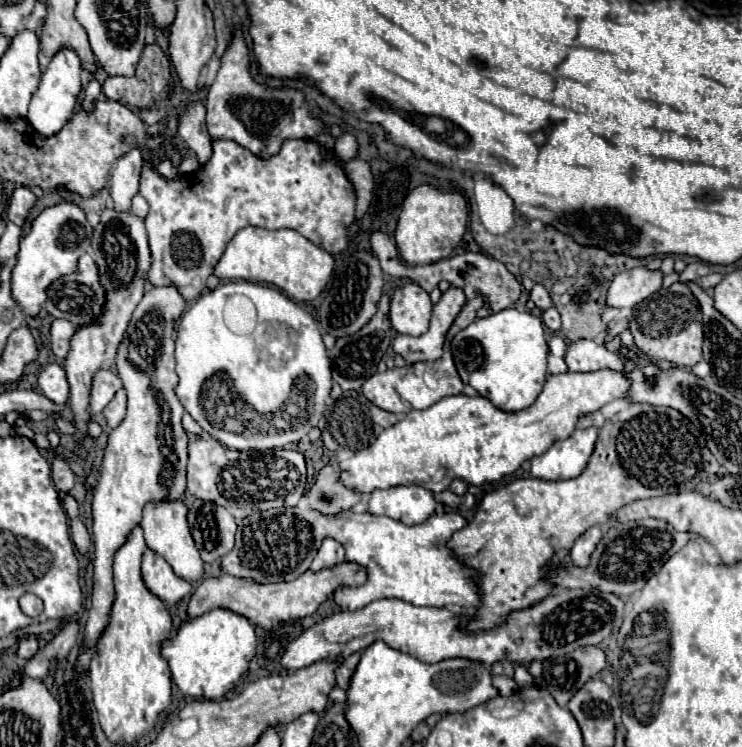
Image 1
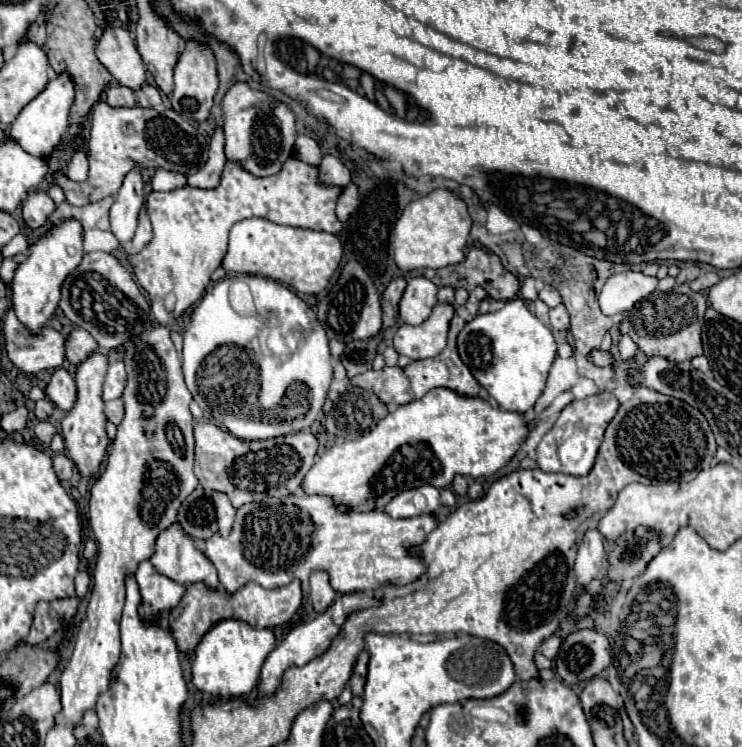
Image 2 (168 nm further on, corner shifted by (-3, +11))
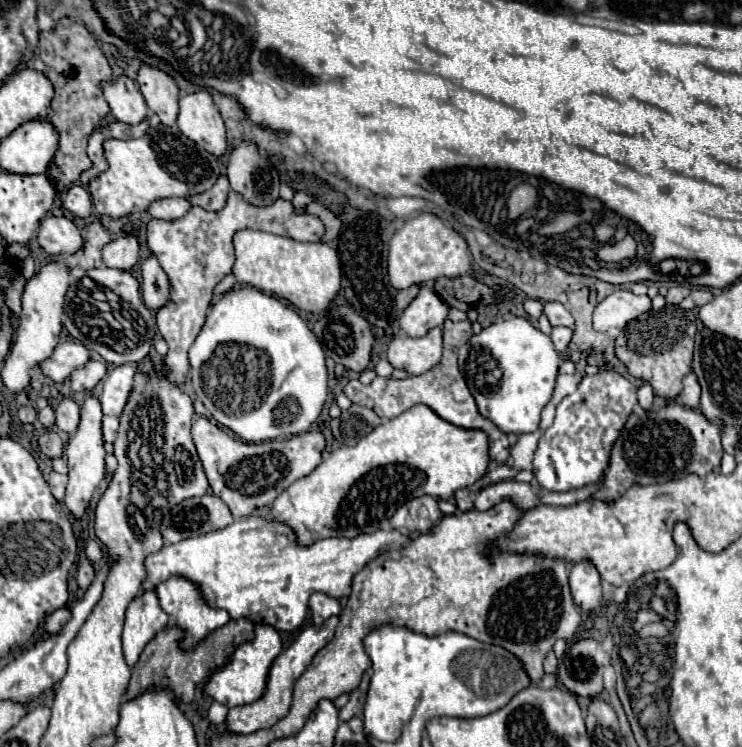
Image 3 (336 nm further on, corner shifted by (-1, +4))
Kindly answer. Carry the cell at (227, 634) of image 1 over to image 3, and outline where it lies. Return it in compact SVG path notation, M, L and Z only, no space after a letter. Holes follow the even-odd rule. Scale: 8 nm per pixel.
M258 624L254 628L254 636L256 636L254 640L244 642L236 648L236 652L232 654L232 660L224 668L220 668L220 672L214 672L208 686L206 686L206 692L216 702L220 702L228 708L242 706L242 704L252 704L264 694L270 666L272 666L274 658L282 652L282 640L280 640L280 634L278 634L276 628Z

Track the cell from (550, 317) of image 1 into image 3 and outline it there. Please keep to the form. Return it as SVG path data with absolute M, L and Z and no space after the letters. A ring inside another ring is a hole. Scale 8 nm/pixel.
M556 326L552 328L552 334L550 334L554 346L558 352L564 352L570 344L570 338L572 338L572 330L570 328L564 328L564 326Z

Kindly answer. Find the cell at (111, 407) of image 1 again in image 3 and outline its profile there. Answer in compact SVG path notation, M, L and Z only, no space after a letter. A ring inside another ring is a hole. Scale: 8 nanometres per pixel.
M104 416L102 418L102 436L106 442L114 442L118 432L118 418L116 416Z

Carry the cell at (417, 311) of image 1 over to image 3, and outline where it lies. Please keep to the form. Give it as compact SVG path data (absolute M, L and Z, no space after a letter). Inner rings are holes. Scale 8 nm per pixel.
M422 286L420 294L402 312L402 316L400 316L400 328L410 338L422 338L432 328L444 324L444 320L448 316L448 310L450 308L438 298L438 294L432 288Z

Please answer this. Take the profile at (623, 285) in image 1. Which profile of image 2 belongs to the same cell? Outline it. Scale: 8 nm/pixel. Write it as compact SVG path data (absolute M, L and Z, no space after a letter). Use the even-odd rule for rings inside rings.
M622 271L612 275L606 285L602 287L602 293L598 297L600 309L606 315L614 315L620 311L628 311L634 307L636 301L650 295L658 285L656 277L648 277L640 271Z

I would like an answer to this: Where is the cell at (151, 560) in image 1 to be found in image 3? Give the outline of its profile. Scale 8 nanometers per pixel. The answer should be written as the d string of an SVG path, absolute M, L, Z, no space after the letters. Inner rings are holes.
M142 592L126 610L126 624L122 632L122 650L126 664L132 668L144 646L168 626L168 616L160 608L154 592Z

